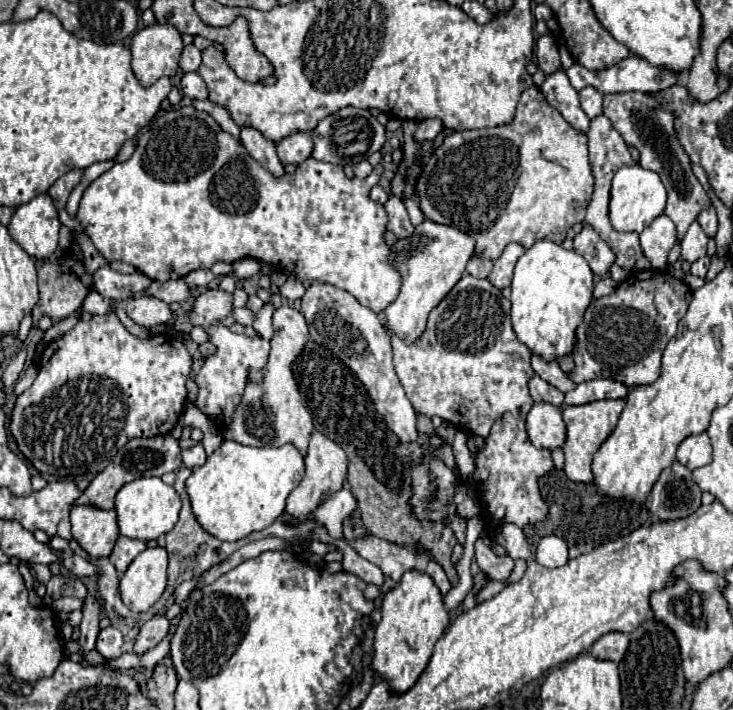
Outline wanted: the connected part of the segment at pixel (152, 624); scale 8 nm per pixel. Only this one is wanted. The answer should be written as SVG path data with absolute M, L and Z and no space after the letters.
M155 615L151 617L139 631L137 639L135 639L135 653L143 655L145 651L153 649L159 641L165 639L165 635L169 633L171 621L165 615Z

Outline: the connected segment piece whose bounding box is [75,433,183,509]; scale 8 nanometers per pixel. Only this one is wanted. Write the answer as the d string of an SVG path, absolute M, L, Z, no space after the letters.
M169 433L151 437L151 439L131 439L125 447L117 451L113 461L89 483L89 487L83 491L83 495L75 501L75 505L95 505L99 509L113 509L115 507L115 495L117 491L139 477L161 477L169 471L179 471L183 465L181 461L181 449L177 439L173 439Z

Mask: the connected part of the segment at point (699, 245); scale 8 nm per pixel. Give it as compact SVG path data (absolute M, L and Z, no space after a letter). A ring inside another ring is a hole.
M691 223L687 235L681 241L681 257L689 263L697 261L699 257L707 255L707 241L709 237L705 235L705 231L699 227L699 223Z

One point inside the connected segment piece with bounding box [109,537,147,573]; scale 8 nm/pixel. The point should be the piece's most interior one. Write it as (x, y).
(125, 550)

